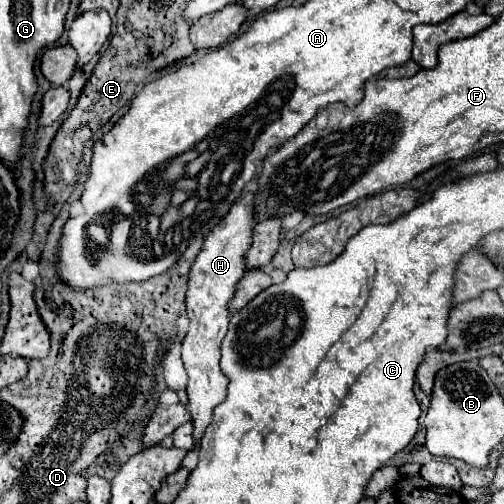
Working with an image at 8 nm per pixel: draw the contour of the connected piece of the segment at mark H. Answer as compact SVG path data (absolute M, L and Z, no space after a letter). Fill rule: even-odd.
M244 191L244 195L234 203L224 219L206 235L206 241L190 269L188 291L186 291L186 311L190 319L190 329L182 341L182 361L188 373L188 411L194 417L194 441L198 443L204 435L212 409L226 399L228 379L220 371L220 345L228 331L230 311L228 303L236 293L236 283L246 273L244 253L252 245L252 227L256 227L256 207L252 191Z

